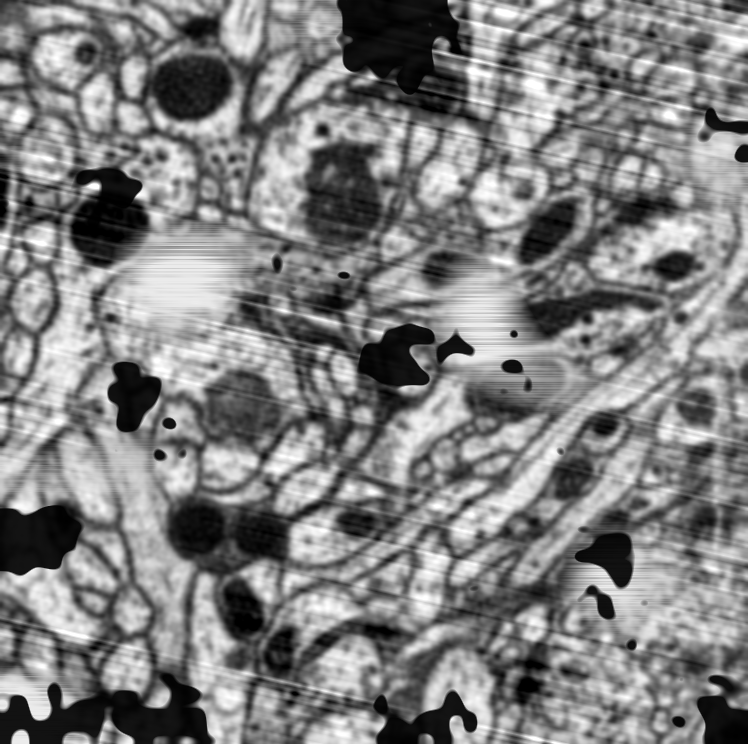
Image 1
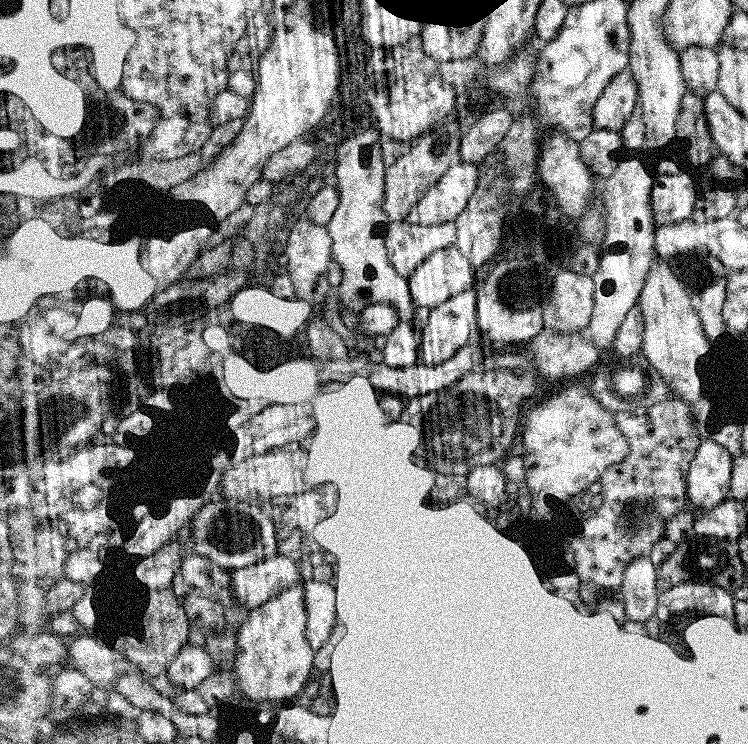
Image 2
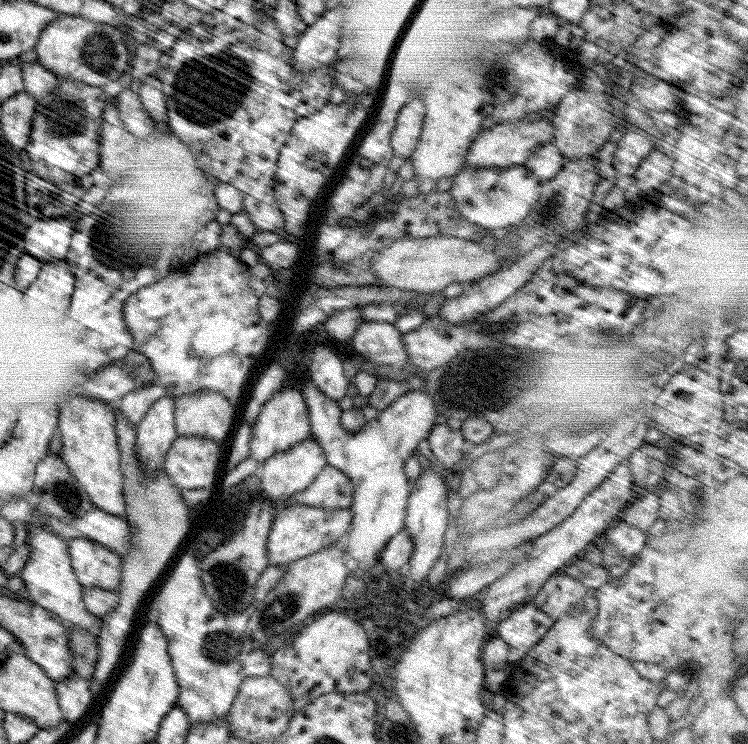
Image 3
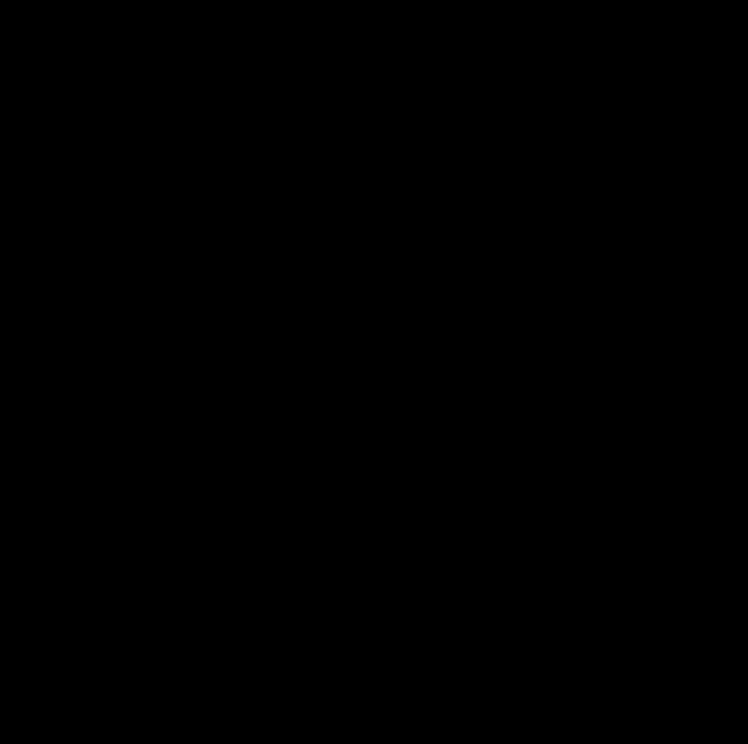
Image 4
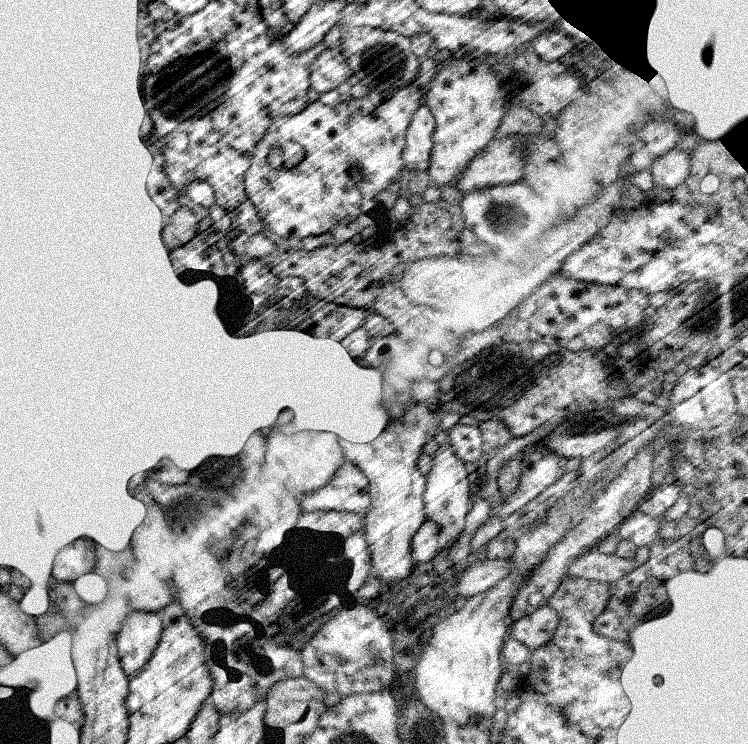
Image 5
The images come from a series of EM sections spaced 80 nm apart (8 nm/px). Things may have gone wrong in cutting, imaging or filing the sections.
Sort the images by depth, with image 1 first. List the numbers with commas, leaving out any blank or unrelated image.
1, 3, 5, 2

